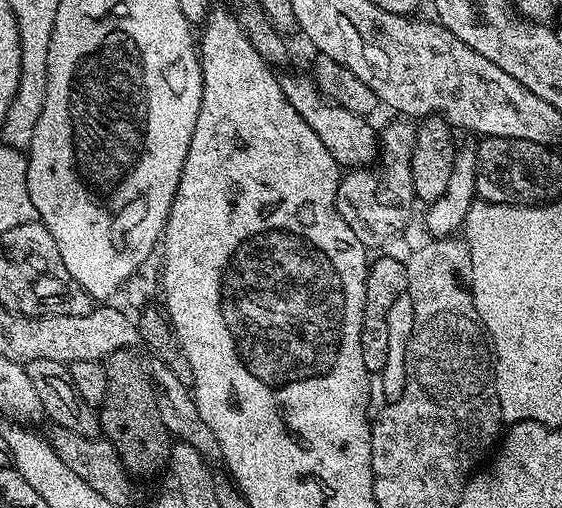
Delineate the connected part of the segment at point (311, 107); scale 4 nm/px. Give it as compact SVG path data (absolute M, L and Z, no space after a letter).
M300 73L283 74L280 77L280 86L288 97L288 101L300 112L302 119L306 123L310 123L314 135L318 135L318 139L322 139L322 147L326 147L326 151L330 151L330 155L334 155L337 165L368 167L377 160L378 129L371 125L368 117L359 117L354 111L346 111L325 99L311 76L304 74L303 77Z

